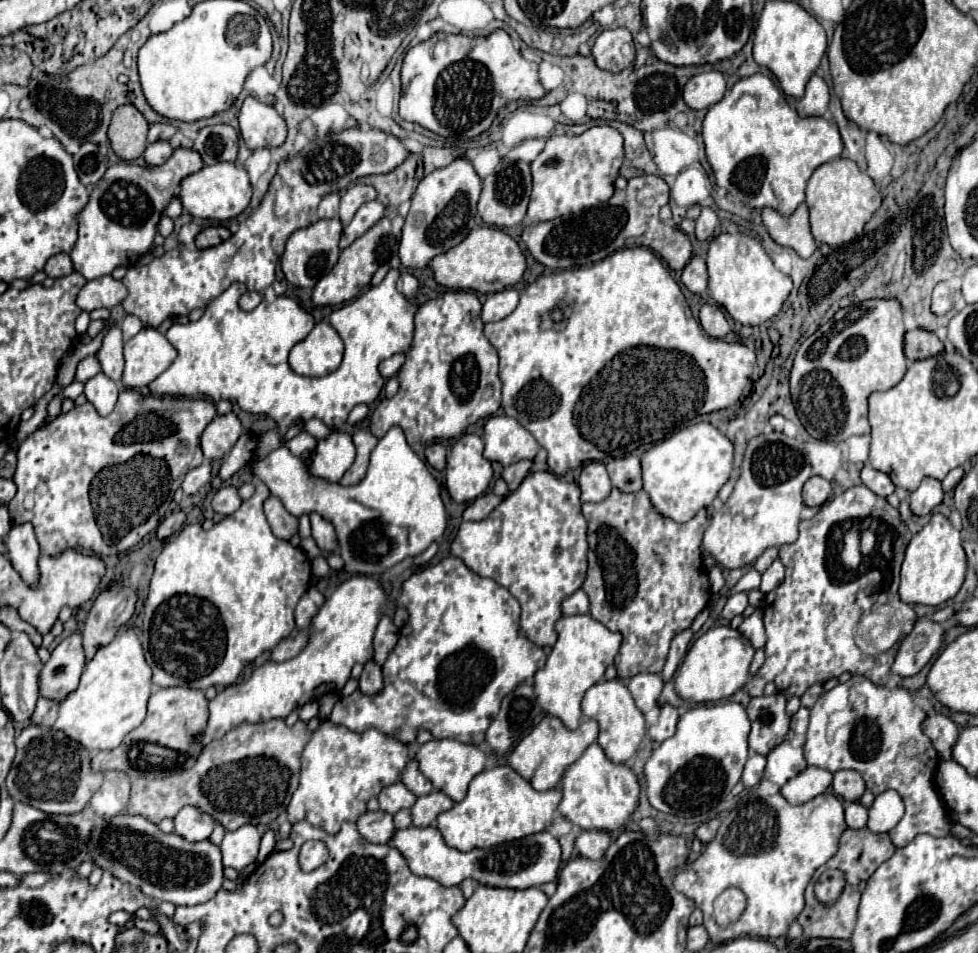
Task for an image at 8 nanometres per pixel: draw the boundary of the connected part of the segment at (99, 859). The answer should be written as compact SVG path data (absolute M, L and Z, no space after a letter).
M125 811L111 819L97 821L97 825L93 827L93 833L89 835L89 857L95 861L97 867L113 873L113 877L125 881L127 885L139 887L147 897L155 901L171 901L173 905L205 903L221 889L221 883L223 883L221 849L213 845L209 839L191 843L177 833L163 833L155 823L145 821L145 817L141 815L129 815Z

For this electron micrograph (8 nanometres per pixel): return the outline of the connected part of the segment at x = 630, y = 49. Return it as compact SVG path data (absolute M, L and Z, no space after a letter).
M625 27L605 29L597 35L591 53L597 67L609 73L621 73L635 59L633 37Z

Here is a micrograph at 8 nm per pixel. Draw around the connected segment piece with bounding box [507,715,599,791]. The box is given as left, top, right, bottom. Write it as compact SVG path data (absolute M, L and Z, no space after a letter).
M545 715L539 725L533 727L533 731L529 735L525 735L515 749L509 753L507 763L509 767L513 767L523 779L527 779L537 791L545 791L551 789L559 783L561 773L565 771L565 767L569 767L591 743L597 741L597 733L599 733L599 725L593 719L585 719L577 729L567 729L559 717L553 715Z

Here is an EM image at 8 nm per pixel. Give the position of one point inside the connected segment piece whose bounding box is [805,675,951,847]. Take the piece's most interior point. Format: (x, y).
(857, 725)

